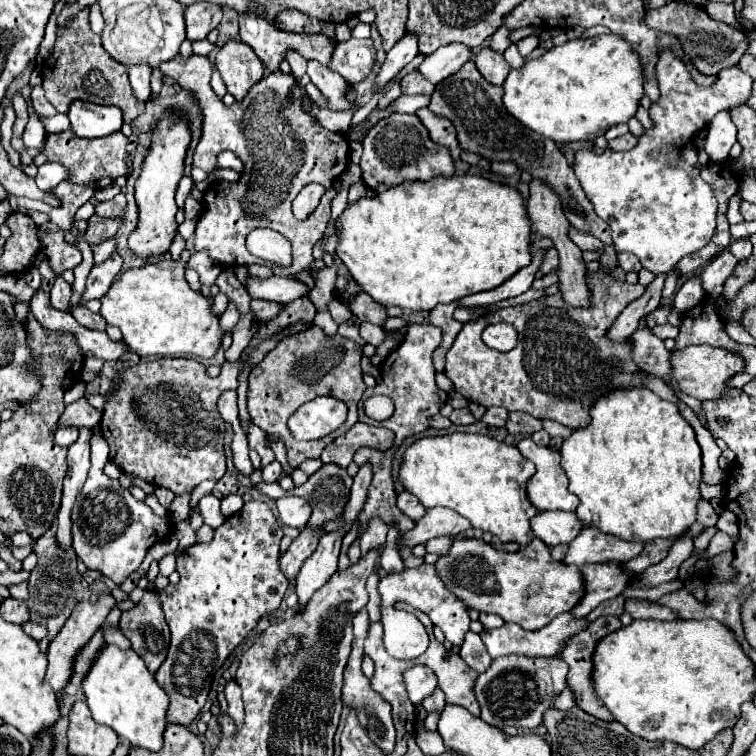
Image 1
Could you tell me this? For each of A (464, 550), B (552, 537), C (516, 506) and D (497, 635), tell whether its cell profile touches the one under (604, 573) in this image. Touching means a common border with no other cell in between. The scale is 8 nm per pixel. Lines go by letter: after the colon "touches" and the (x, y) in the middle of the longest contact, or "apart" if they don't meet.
A: touches (583, 590)
B: apart
C: apart
D: touches (576, 618)

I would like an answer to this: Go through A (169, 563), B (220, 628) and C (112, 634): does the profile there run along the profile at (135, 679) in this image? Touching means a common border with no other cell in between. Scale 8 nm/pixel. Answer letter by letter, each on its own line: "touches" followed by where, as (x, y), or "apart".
A: apart
B: touches (165, 693)
C: touches (118, 646)

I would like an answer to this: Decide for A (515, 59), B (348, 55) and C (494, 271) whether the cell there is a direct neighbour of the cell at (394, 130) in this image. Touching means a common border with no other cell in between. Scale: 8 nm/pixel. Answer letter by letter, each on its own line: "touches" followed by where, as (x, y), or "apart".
A: apart
B: apart
C: touches (416, 180)

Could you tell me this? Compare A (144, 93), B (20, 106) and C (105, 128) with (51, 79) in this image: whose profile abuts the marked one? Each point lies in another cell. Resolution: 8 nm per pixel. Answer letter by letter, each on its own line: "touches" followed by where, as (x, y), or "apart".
A: touches (131, 89)
B: apart
C: touches (98, 103)

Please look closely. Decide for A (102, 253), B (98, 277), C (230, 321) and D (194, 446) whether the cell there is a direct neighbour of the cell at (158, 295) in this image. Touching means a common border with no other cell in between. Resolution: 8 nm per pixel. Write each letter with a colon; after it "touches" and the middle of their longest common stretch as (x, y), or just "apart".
A: apart
B: touches (108, 289)
C: touches (219, 324)
D: touches (179, 356)

